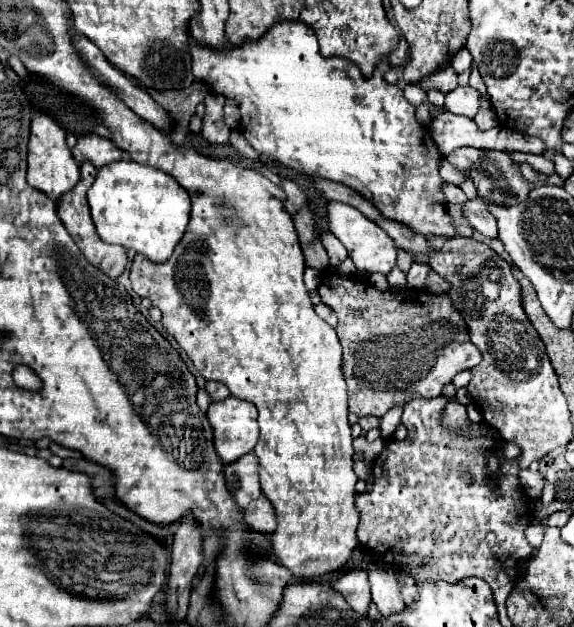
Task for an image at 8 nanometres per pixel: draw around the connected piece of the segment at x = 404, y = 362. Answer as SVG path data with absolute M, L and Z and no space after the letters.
M327 271L321 275L321 285L319 285L319 295L321 295L321 301L325 305L329 305L335 313L337 313L337 335L339 335L339 341L341 341L341 347L343 347L343 375L345 375L345 381L347 381L347 387L349 387L349 411L355 413L357 417L365 417L365 415L375 415L375 417L383 417L391 407L399 405L399 403L405 403L409 399L413 399L415 395L421 395L421 397L437 397L441 395L441 389L443 385L451 383L451 379L463 371L463 369L471 369L475 367L479 361L481 361L481 351L471 343L469 339L469 331L467 331L467 325L463 321L463 317L459 315L459 311L455 309L449 293L441 293L441 295L435 295L435 293L427 293L427 291L377 291L373 285L367 285L365 279L359 279L357 275L353 277L341 277L341 275L335 275L333 271Z

